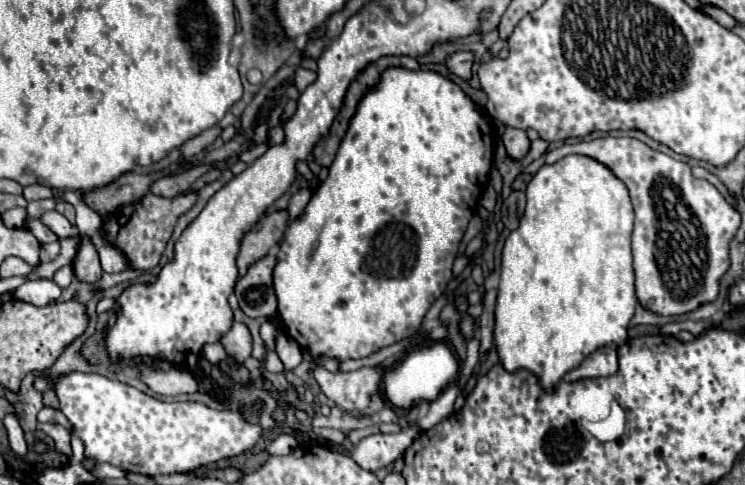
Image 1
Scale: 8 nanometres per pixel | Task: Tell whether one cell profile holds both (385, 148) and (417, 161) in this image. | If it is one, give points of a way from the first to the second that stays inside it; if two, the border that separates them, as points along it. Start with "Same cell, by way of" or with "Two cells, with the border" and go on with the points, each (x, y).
Same cell, by way of (399, 158)

